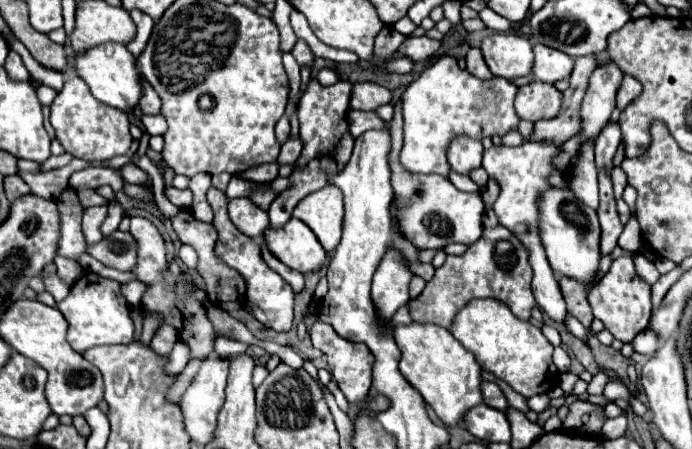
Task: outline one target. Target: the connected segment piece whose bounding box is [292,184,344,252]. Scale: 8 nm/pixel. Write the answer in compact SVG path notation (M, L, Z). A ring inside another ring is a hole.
M328 184L312 194L308 194L294 208L292 216L302 220L320 240L326 252L332 252L340 242L340 228L344 218L344 204L340 188Z

